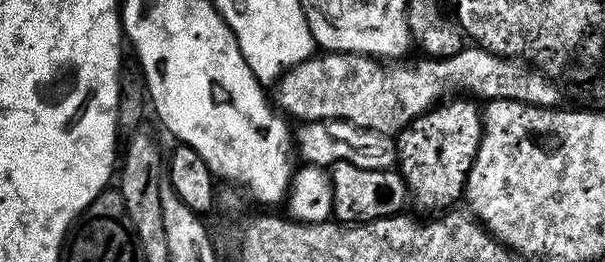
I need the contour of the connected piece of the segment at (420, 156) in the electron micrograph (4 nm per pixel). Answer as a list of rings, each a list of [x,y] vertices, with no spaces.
[[[453,96],[450,102],[445,101],[438,101],[433,109],[426,110],[417,118],[412,118],[395,138],[396,169],[405,182],[405,189],[412,205],[414,202],[419,209],[429,210],[425,212],[444,212],[456,207],[462,201],[465,193],[465,181],[471,172],[471,164],[479,152],[479,144],[481,143],[483,114],[478,103],[469,96]]]

